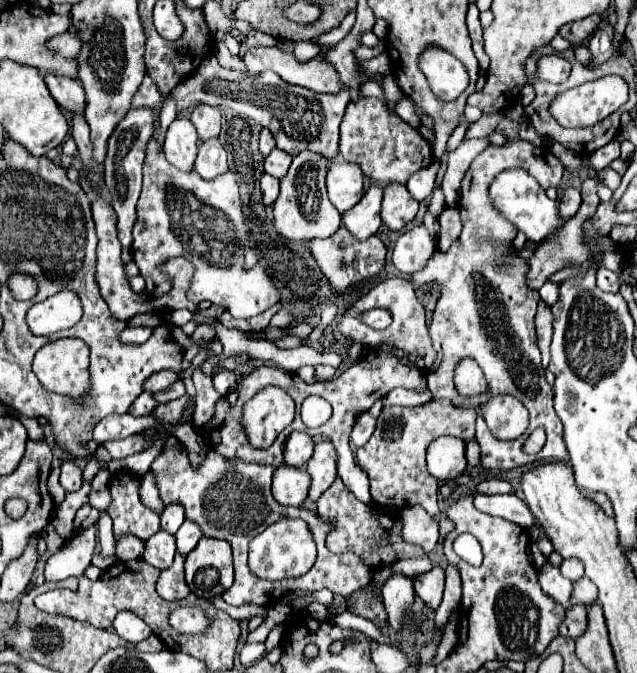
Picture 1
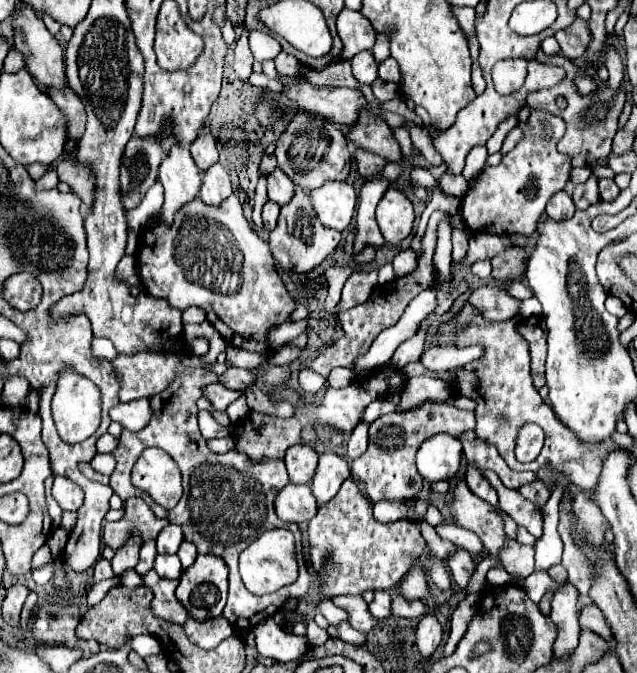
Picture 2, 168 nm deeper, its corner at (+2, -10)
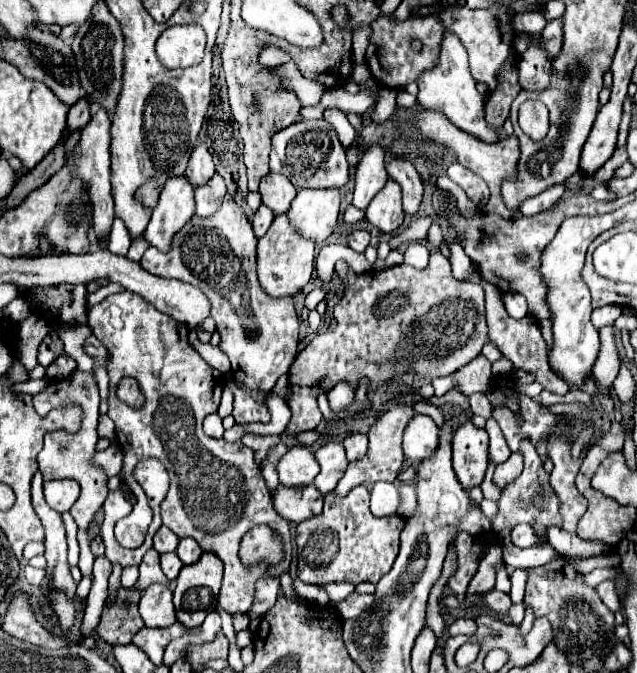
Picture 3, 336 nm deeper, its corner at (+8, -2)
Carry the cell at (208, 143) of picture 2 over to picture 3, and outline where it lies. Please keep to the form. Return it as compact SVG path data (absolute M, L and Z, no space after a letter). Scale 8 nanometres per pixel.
M198 144L192 150L192 156L190 156L190 162L188 162L188 168L186 168L186 176L194 186L200 186L208 178L212 178L212 174L214 174L212 154L210 154L206 144Z

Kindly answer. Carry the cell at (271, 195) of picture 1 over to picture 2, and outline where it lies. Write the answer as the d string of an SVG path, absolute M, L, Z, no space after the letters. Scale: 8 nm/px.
M266 202L264 210L262 210L262 220L264 220L264 228L266 230L274 230L276 222L278 222L278 214L280 214L280 206L276 206L274 202Z

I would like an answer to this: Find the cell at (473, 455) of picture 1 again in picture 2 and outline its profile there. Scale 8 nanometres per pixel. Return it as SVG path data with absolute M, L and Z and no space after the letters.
M484 472L496 486L496 492L498 492L498 498L500 498L500 506L506 514L510 514L514 518L516 524L524 526L532 536L540 538L542 536L542 514L540 514L540 508L532 502L528 502L526 498L522 498L516 490L508 490L502 486L500 480L496 480L494 474L490 472Z

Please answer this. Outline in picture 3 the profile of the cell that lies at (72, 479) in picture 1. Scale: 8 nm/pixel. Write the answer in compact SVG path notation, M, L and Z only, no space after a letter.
M68 478L54 480L54 482L44 482L44 496L46 496L46 502L56 512L66 512L78 500L80 486L78 486L78 482L68 480Z

